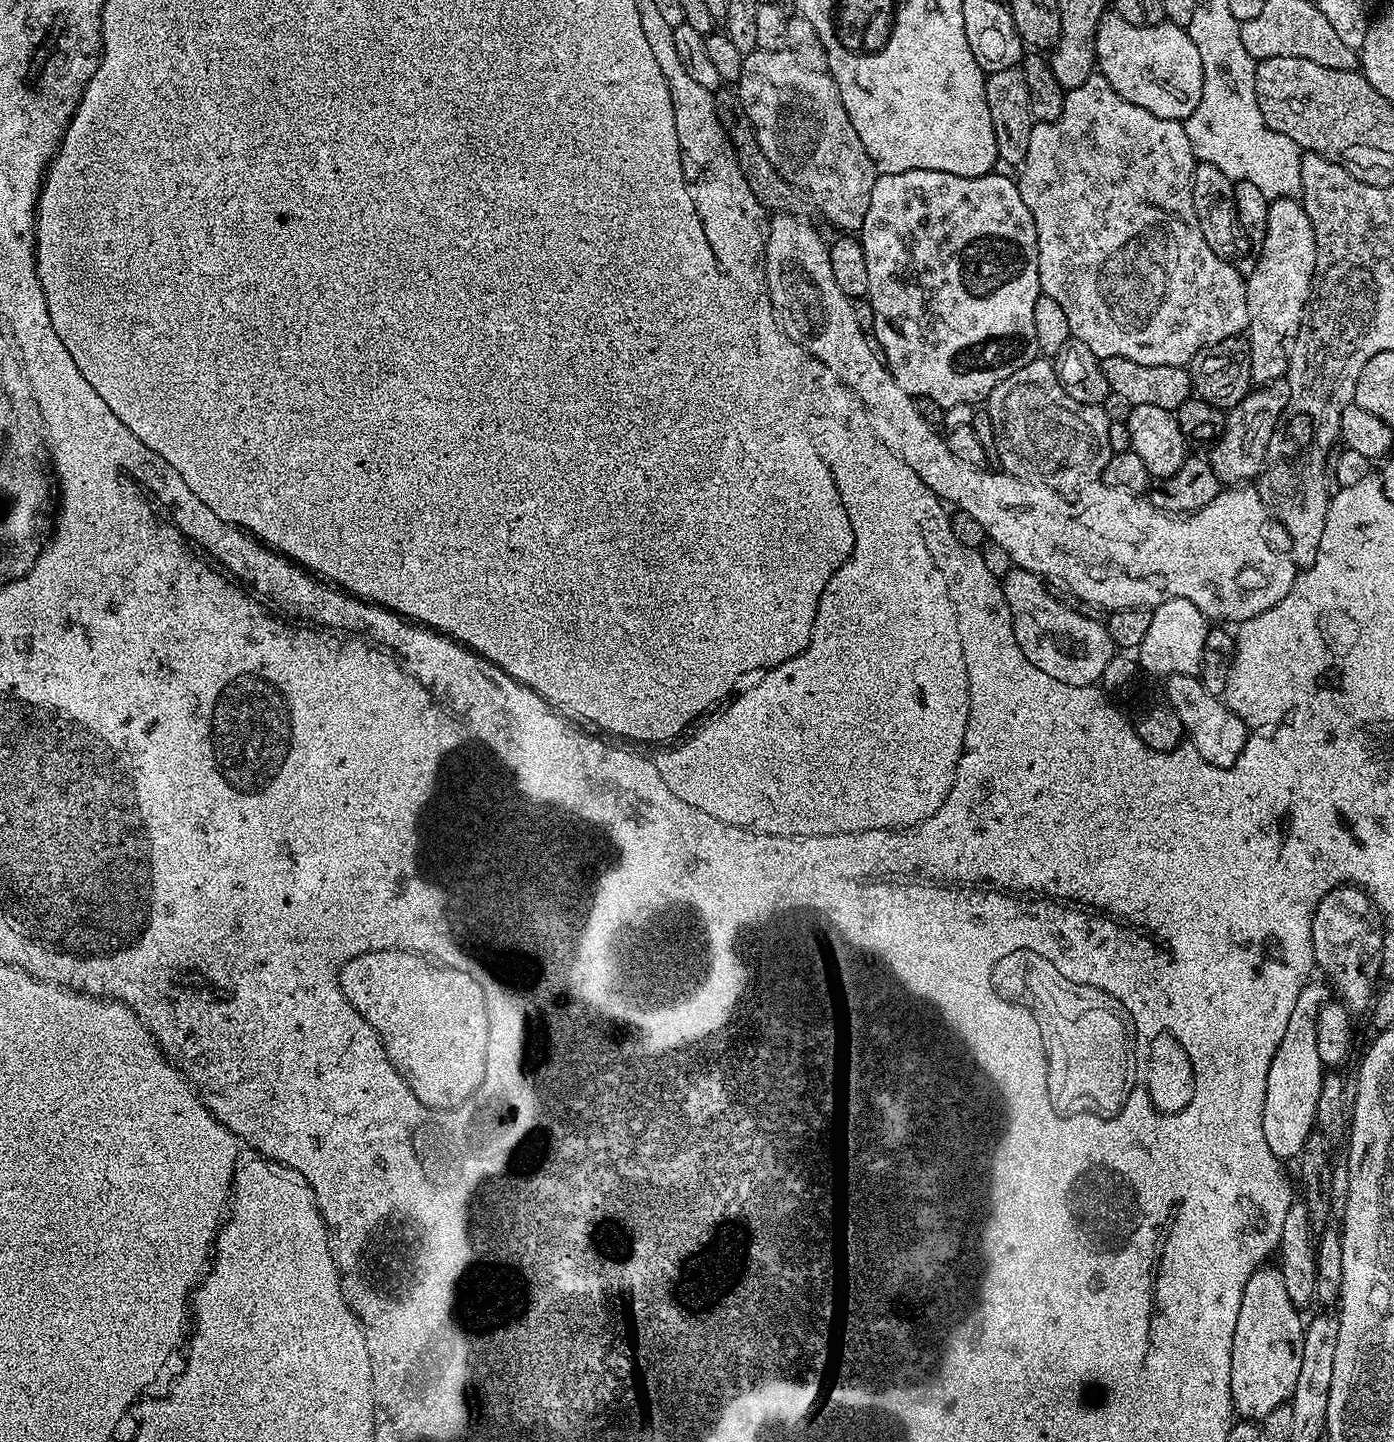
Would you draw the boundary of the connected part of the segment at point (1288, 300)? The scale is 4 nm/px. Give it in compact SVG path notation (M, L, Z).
M1276 198L1269 203L1266 230L1259 248L1260 257L1257 258L1252 273L1247 273L1246 276L1246 328L1247 331L1252 331L1250 355L1253 381L1257 385L1268 386L1279 381L1276 379L1279 376L1281 379L1288 371L1289 349L1286 345L1295 337L1306 315L1308 297L1312 291L1312 275L1316 269L1314 226L1299 199Z

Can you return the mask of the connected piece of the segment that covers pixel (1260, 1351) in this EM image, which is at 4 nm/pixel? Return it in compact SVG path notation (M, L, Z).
M1261 1266L1257 1268L1256 1273L1244 1284L1244 1293L1242 1294L1242 1302L1238 1306L1238 1320L1234 1326L1234 1338L1232 1339L1232 1349L1230 1350L1229 1394L1231 1396L1232 1410L1237 1417L1243 1418L1248 1422L1259 1422L1280 1404L1288 1404L1292 1399L1294 1386L1298 1382L1298 1370L1302 1370L1302 1354L1300 1352L1304 1348L1305 1325L1302 1320L1300 1324L1300 1316L1296 1313L1299 1311L1286 1294L1285 1287L1282 1286L1279 1271L1275 1267L1268 1267Z

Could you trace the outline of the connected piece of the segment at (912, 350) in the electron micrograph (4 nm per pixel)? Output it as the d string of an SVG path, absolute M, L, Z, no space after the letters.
M906 170L898 174L885 172L877 175L874 190L870 190L870 210L866 210L866 218L858 230L858 239L866 254L866 275L870 278L867 298L874 308L874 340L886 367L906 394L913 398L934 398L934 402L944 409L959 404L976 406L979 400L980 403L987 401L998 382L1010 378L1014 370L1022 370L1022 366L1034 362L1041 355L1038 334L1034 334L1034 302L1038 302L1042 294L1038 278L1036 223L1026 202L1022 202L1019 183L1013 177L1011 180L1008 176L996 175L959 176L938 170Z

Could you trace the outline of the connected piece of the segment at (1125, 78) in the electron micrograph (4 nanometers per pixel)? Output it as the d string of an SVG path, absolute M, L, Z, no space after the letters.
M1115 14L1101 16L1096 24L1096 63L1099 75L1105 76L1126 102L1142 106L1158 118L1183 122L1202 98L1202 58L1185 29L1169 23L1163 28L1164 32L1156 32L1160 30L1131 24Z

